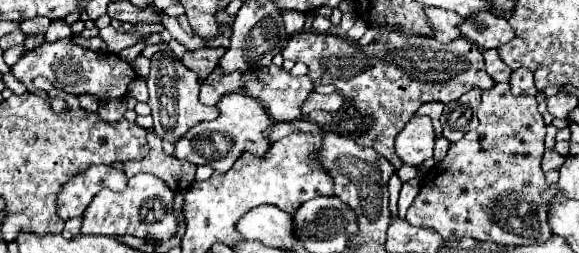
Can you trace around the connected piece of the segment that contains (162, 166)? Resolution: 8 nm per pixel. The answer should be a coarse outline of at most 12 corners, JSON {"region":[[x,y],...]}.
{"region":[[148,134],[144,160],[124,162],[124,174],[154,174],[174,192],[192,186],[194,164],[166,156]]}

